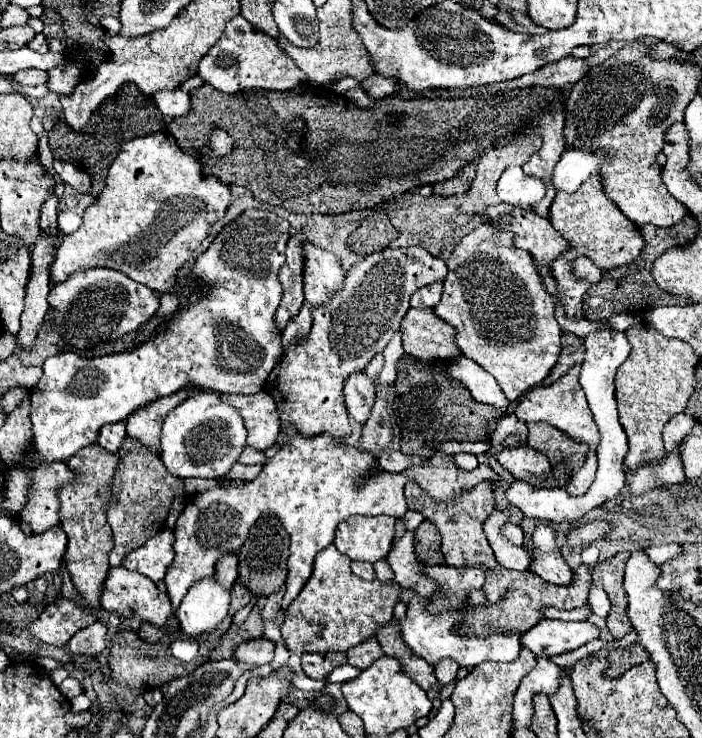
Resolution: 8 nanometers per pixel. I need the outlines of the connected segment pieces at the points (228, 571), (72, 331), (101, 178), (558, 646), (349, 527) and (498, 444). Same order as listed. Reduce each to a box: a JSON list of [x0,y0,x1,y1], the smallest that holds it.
[[216,554,238,588],[48,268,158,350],[48,84,165,198],[520,620,600,656],[334,516,396,562],[488,414,528,454]]

